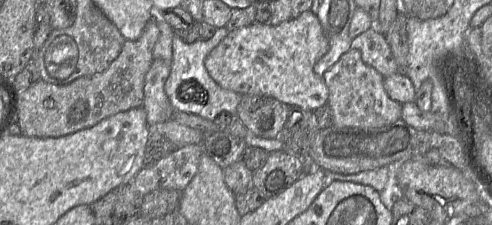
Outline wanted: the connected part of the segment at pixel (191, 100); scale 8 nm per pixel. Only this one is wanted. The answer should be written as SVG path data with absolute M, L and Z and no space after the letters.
M226 27L217 28L212 38L208 40L199 38L193 43L186 43L179 36L174 34L172 41L173 57L171 70L165 83L165 92L175 110L198 115L212 121L221 112L237 115L237 107L242 95L221 87L211 78L205 67L205 59L208 54L228 33Z

